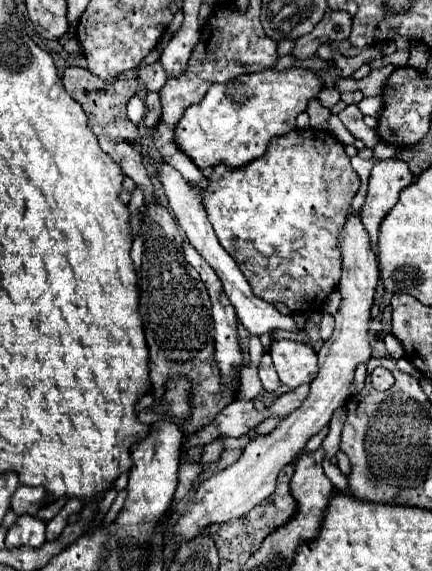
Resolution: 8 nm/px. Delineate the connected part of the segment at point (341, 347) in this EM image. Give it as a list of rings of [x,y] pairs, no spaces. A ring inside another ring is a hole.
[[[348,209],[346,221],[338,237],[338,249],[342,253],[342,279],[338,283],[338,291],[342,293],[342,305],[338,309],[336,327],[332,337],[322,345],[318,351],[318,375],[312,381],[310,395],[306,401],[292,411],[288,417],[280,421],[280,425],[268,433],[254,437],[246,449],[242,451],[240,459],[232,463],[230,467],[214,473],[210,479],[204,479],[202,485],[196,491],[194,501],[190,501],[176,523],[176,539],[186,541],[192,539],[200,529],[214,525],[214,523],[226,523],[234,517],[246,515],[254,505],[262,503],[266,497],[274,493],[276,487],[276,475],[282,467],[292,463],[296,455],[306,447],[308,439],[316,435],[324,425],[328,425],[332,413],[340,403],[348,397],[348,387],[354,379],[354,369],[360,363],[368,363],[372,359],[372,349],[368,341],[368,321],[370,321],[370,307],[374,299],[374,289],[378,283],[378,263],[376,255],[372,251],[372,243],[368,241],[368,231],[364,231],[364,223],[360,219],[360,213]]]

